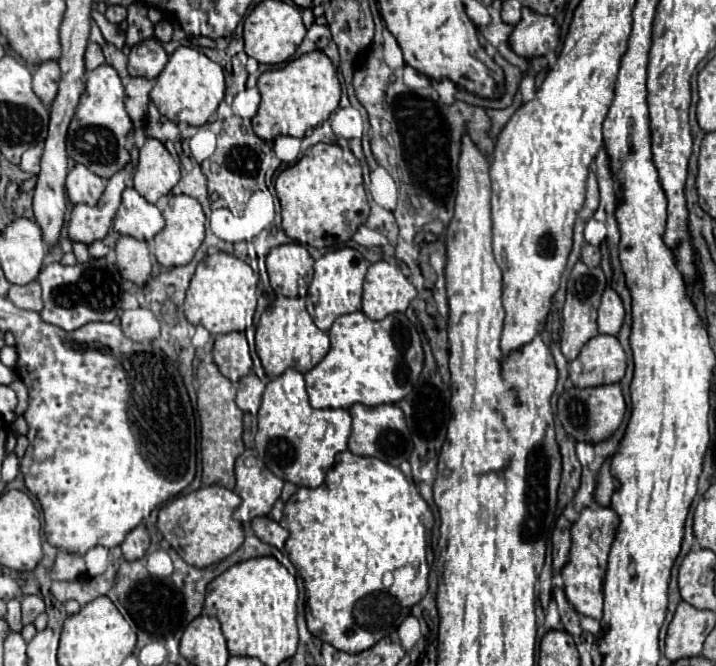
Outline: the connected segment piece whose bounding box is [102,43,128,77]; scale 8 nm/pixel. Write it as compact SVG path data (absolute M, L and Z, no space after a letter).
M106 43L106 45L102 47L102 51L104 51L104 57L106 57L106 63L112 65L112 67L120 73L120 77L126 77L126 75L128 75L128 71L126 71L128 57L126 57L120 49L116 49L114 45L110 45L110 43Z

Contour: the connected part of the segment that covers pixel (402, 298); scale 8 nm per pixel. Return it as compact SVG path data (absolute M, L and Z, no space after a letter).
M386 261L372 263L364 277L362 311L370 319L384 319L390 313L402 313L416 297L416 289L400 267Z

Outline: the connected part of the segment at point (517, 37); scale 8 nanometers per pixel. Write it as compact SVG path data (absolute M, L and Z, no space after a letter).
M522 9L522 19L514 25L508 41L520 57L542 57L558 47L558 25L554 17Z

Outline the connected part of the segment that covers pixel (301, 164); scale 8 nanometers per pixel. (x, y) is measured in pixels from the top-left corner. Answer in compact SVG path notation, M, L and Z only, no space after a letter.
M316 143L306 151L306 155L292 167L284 169L278 179L276 179L276 195L282 205L282 229L284 233L302 243L302 245L312 245L312 247L326 247L334 249L350 241L360 225L366 223L370 207L362 183L362 169L360 161L354 157L350 149L342 149L336 143Z

